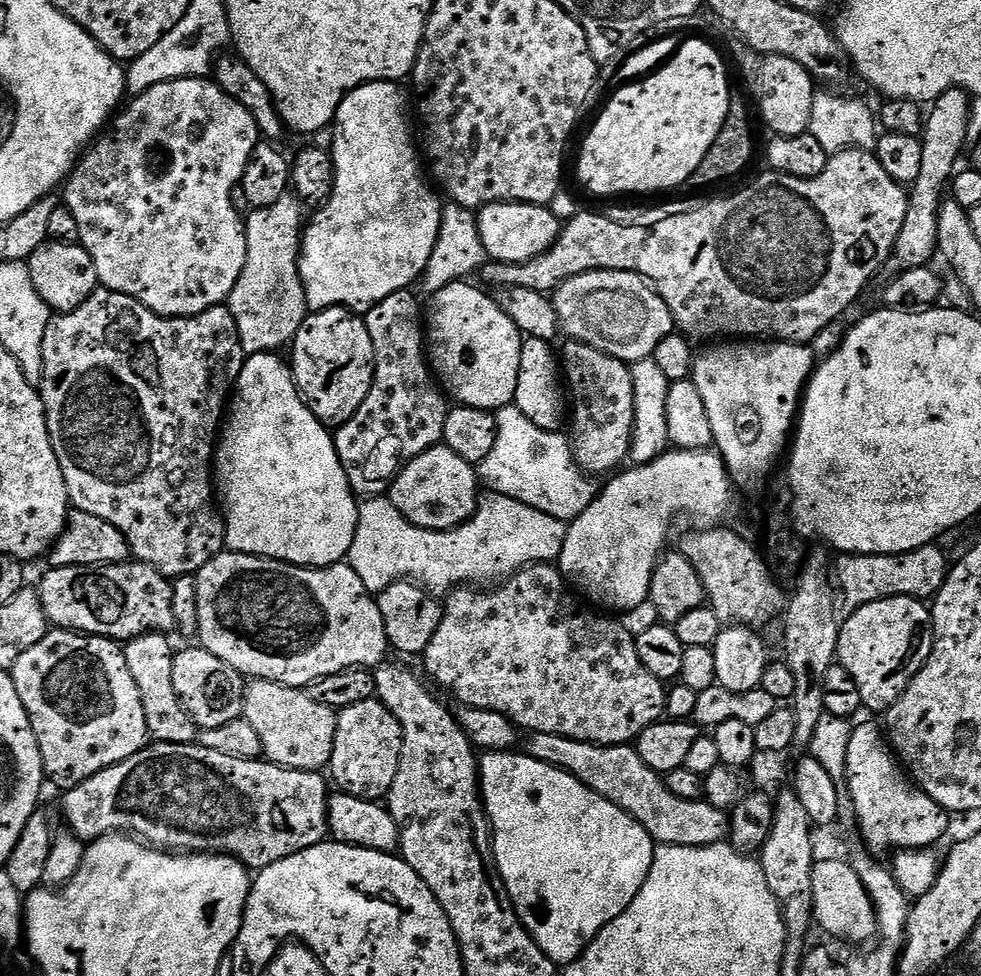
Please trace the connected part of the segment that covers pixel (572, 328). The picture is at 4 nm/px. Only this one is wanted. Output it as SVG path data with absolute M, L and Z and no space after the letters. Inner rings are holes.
M602 270L575 276L556 289L551 302L560 323L560 332L566 334L568 340L576 340L579 344L590 346L602 354L610 354L629 366L651 357L654 350L658 350L658 342L662 342L662 338L673 335L676 328L666 302L662 302L655 287L637 272Z

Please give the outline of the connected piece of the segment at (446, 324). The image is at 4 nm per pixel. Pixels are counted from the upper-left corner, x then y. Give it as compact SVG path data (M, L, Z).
M457 282L431 293L429 300L432 301L426 304L426 359L443 391L453 401L456 399L457 405L495 413L509 407L516 399L520 351L524 340L518 326L514 326L514 322L506 318L506 314L496 305L493 297L486 296L483 287L475 288L468 283L472 282Z

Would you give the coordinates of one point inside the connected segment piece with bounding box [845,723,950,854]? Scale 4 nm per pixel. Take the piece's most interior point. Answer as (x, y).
(893, 812)

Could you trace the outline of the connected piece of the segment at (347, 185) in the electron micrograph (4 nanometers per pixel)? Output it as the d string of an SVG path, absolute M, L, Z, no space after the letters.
M379 80L378 82L370 82L369 84L363 84L362 86L358 86L354 91L352 91L350 95L347 96L345 100L338 106L338 110L336 111L336 119L334 121L334 129L336 128L336 137L333 138L332 144L330 143L330 151L332 154L332 167L334 169L334 183L332 186L332 194L328 197L327 200L324 201L319 211L317 211L321 212L318 213L317 216L309 222L309 224L307 221L306 227L303 229L302 239L300 242L300 281L304 284L304 299L309 309L319 310L322 308L335 308L339 306L349 310L367 310L371 308L372 305L377 304L378 302L382 302L382 298L387 298L390 296L390 294L394 294L395 292L403 292L405 290L411 289L413 287L412 283L414 283L415 280L417 283L417 281L419 281L421 277L423 277L425 266L429 262L429 256L432 253L434 246L436 245L437 234L440 232L440 217L442 215L442 204L439 204L439 202L436 201L437 193L434 191L433 185L429 183L429 181L426 179L426 176L426 181L424 181L424 176L422 173L420 173L420 164L422 168L422 160L421 157L418 155L417 145L416 148L414 145L412 145L412 136L414 140L413 125L412 128L410 125L408 125L408 116L410 120L410 100L409 97L406 95L406 92L406 97L404 97L404 92L402 89L400 89L400 87L401 85L399 83L390 80Z

